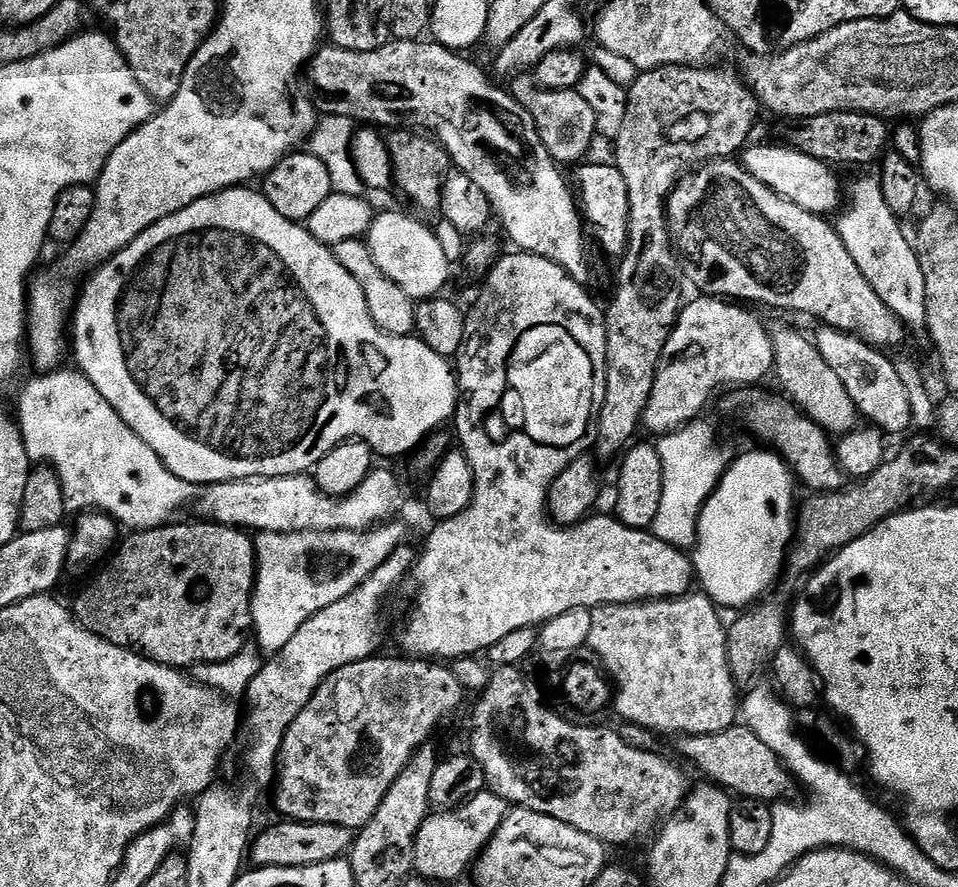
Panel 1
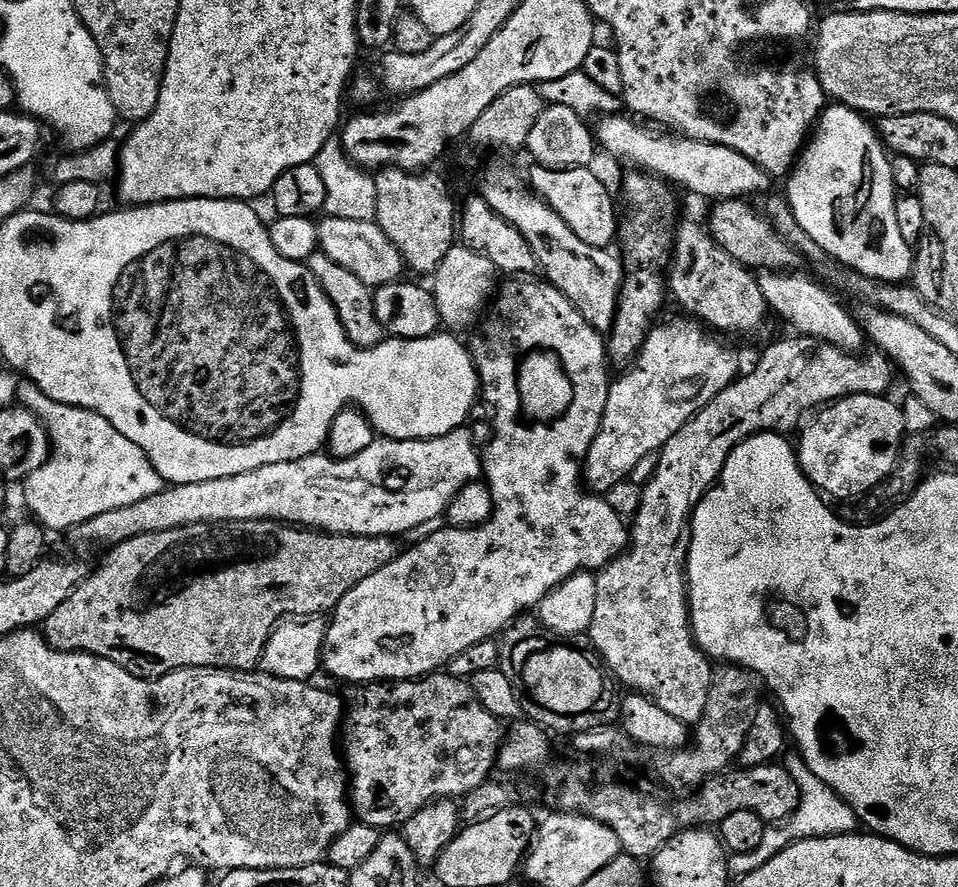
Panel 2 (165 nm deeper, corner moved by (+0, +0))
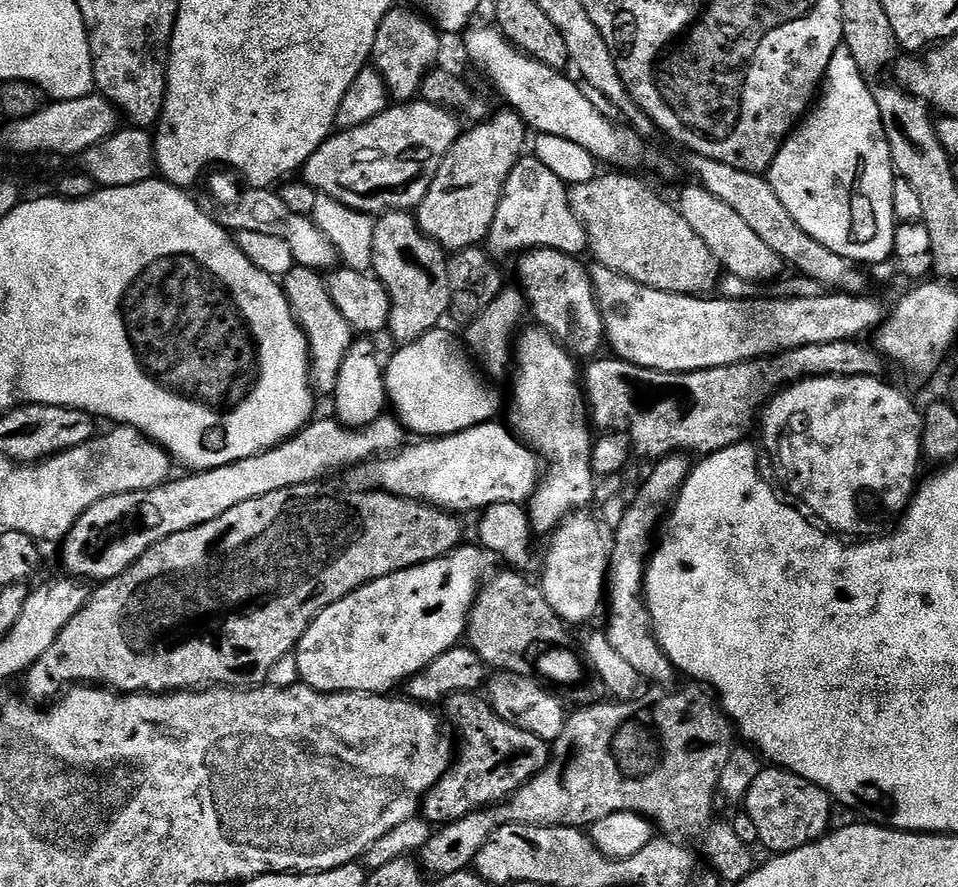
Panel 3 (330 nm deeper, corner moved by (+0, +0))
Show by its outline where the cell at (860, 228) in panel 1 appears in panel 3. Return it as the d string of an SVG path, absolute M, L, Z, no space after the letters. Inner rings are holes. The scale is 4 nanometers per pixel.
M842 46L838 50L834 50L834 58L830 58L830 66L824 75L822 91L819 93L814 107L803 117L802 122L792 129L792 135L784 141L774 162L768 167L766 178L770 182L770 186L774 186L774 194L778 194L782 206L786 206L786 210L790 210L790 218L794 218L794 222L798 222L798 226L802 226L802 230L806 230L806 234L810 234L810 238L818 238L818 242L822 242L822 246L826 246L826 250L834 250L834 254L842 254L842 258L853 261L860 266L883 264L893 259L894 234L898 221L894 214L894 198L892 197L892 181L894 179L892 155L888 139L882 130L878 102L874 102L874 94L869 81L864 79L862 70L858 70L858 62L854 62L854 54L850 54L848 48Z

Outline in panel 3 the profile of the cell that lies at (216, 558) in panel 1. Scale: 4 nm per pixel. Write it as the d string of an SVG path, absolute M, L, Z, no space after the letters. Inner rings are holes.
M328 483L299 484L286 490L274 490L274 494L262 494L262 498L250 498L250 502L234 506L234 510L226 510L226 514L222 514L222 518L214 518L214 522L170 534L170 538L158 542L158 546L150 546L150 550L146 550L146 554L142 554L142 558L138 558L134 566L118 574L118 578L105 580L93 587L86 606L82 606L82 610L78 610L78 614L74 614L74 618L70 618L70 622L62 626L62 634L54 638L54 646L50 646L50 650L46 650L46 654L42 654L42 658L38 658L38 662L34 662L34 666L23 673L22 681L24 680L24 688L28 691L27 699L37 706L44 706L55 701L69 686L107 686L121 694L167 694L217 686L250 688L263 685L276 663L284 656L295 653L296 645L300 643L314 618L322 614L322 610L334 606L334 602L354 594L359 588L378 578L386 578L390 574L398 574L398 570L442 558L447 552L461 547L463 540L460 539L464 536L464 528L460 525L459 515L423 500L396 496L393 492L365 490L359 486L335 488Z

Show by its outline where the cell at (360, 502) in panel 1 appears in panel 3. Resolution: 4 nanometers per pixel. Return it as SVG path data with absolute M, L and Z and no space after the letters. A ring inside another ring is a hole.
M489 422L449 436L424 438L416 442L420 444L409 443L391 456L381 456L359 465L355 469L355 483L365 490L383 490L396 496L409 496L411 500L423 500L453 514L475 513L495 504L527 505L542 479L541 457L511 427L508 428L503 428L500 422Z

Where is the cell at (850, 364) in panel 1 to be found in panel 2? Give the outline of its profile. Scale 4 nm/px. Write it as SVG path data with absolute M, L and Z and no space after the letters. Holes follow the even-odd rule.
M791 271L787 272L764 272L759 277L762 286L762 294L768 302L769 309L773 313L776 312L784 320L789 320L793 324L795 331L801 336L813 336L822 342L830 342L834 346L838 346L844 352L860 354L865 351L866 337L863 328L860 327L859 319L855 315L852 316L819 284L816 280L811 280L808 276L792 276Z

